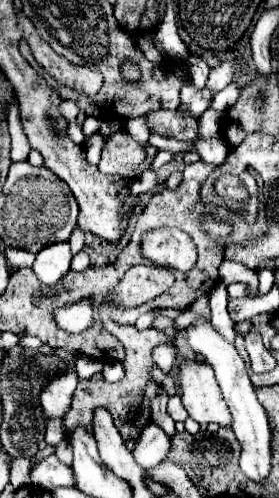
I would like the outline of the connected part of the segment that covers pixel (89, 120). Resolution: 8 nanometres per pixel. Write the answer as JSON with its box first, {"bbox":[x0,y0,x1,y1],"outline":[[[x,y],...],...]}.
{"bbox":[84,115,104,139],"outline":[[[86,115],[86,119],[84,119],[84,133],[86,133],[86,139],[90,137],[90,135],[94,135],[98,129],[100,129],[100,125],[102,125],[104,121],[100,119],[100,117],[94,117],[94,115]]]}

